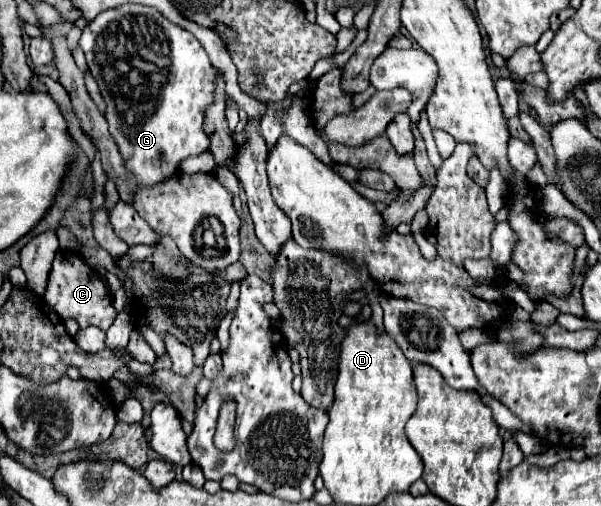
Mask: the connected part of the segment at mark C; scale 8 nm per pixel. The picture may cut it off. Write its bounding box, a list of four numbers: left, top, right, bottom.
[44,251,116,331]

